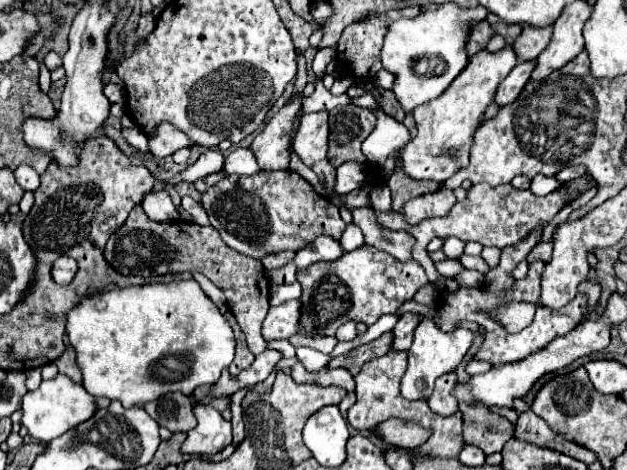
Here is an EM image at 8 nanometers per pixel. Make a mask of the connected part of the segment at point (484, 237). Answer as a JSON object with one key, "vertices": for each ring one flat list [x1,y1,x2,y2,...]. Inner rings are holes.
{"vertices":[[487,183,473,185,467,199,455,203,449,215,425,219,417,227,407,227,407,231,415,237,413,259,417,259,417,263,425,270,429,282,433,284,441,277,426,251,427,243,433,237,455,235,455,237,461,237,461,241,477,241,485,247,503,249,507,245,519,243,525,235,529,235,529,231,533,231,533,227,549,225,549,221,557,215,557,211,565,207,565,199,567,199,565,189,553,191,545,197,537,197,529,189,519,191,519,189,513,189,511,185,501,185,501,187,489,187]]}

